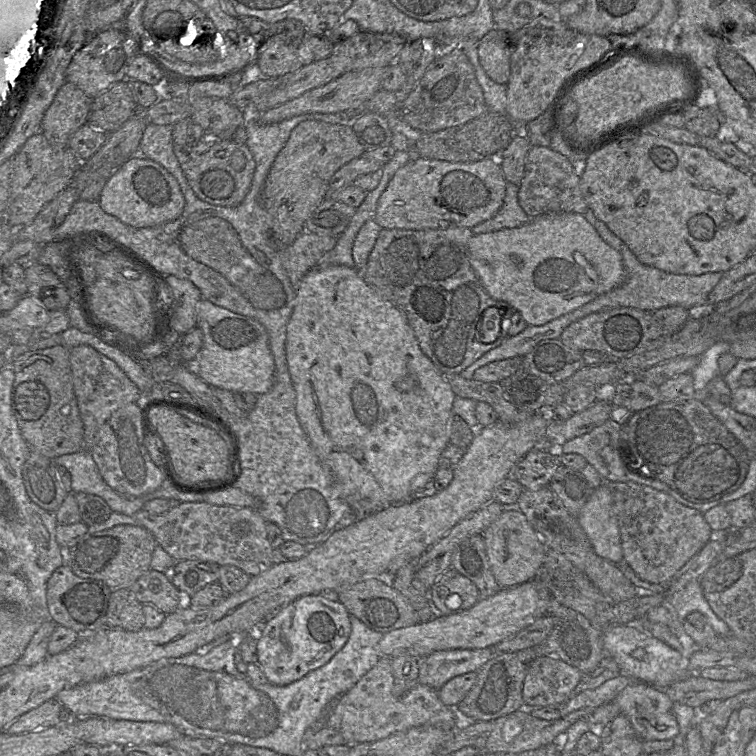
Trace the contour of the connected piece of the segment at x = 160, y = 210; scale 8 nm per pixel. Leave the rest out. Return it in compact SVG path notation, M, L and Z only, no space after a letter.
M140 154L124 162L107 180L98 203L121 222L138 227L153 227L177 219L183 212L185 199L177 180L160 164Z

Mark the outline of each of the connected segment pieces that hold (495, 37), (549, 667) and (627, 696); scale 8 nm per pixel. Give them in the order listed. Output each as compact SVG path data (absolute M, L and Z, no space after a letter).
M492 29L478 44L479 63L488 77L498 84L506 84L510 76L510 35Z
M538 656L527 665L523 707L559 708L574 694L582 673L564 661Z
M634 682L620 692L613 702L630 721L642 741L671 740L678 736L679 726L673 711L673 702L664 690L643 682Z

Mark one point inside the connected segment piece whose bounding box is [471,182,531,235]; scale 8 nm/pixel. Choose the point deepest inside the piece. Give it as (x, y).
(510, 215)

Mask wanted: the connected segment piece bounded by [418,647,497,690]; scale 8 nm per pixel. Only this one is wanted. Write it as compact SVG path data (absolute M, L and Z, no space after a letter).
M494 647L435 651L420 659L418 683L439 690L456 676L477 672L496 654Z

